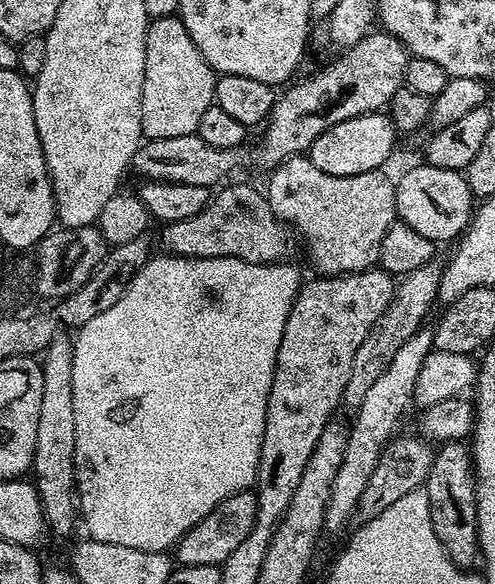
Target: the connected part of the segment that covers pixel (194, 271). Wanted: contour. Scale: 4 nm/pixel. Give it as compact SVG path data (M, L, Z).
M154 255L123 288L120 299L116 299L108 311L100 311L96 319L88 319L88 323L77 330L73 338L72 359L72 411L76 414L76 505L81 520L83 517L90 528L89 536L93 540L138 548L140 551L169 550L177 546L178 540L189 529L196 527L196 523L200 523L200 519L204 519L204 515L211 513L221 501L234 493L247 492L257 482L268 395L280 351L280 339L300 288L297 271L286 264L290 263L257 265L235 257Z

